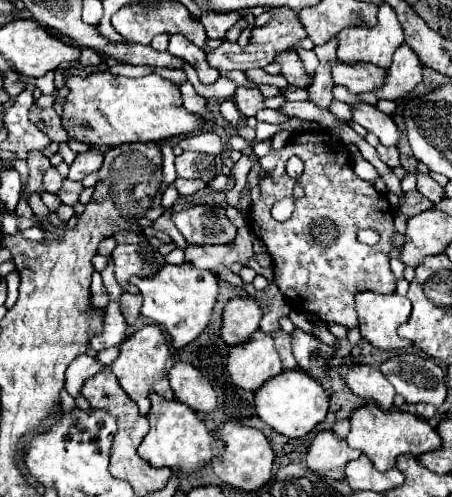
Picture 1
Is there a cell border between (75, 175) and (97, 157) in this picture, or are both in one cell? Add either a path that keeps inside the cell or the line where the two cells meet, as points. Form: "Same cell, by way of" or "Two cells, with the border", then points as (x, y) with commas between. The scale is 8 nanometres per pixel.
Same cell, by way of (75, 171)

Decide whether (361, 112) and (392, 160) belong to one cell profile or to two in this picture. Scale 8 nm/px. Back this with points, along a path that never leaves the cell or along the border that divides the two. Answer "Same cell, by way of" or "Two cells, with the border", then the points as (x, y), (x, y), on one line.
Two cells, with the border (380, 144), (388, 147), (396, 146)

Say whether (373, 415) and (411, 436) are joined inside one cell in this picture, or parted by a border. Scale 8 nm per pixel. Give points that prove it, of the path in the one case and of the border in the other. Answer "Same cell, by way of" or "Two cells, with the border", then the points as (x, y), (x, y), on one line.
Same cell, by way of (392, 425)

